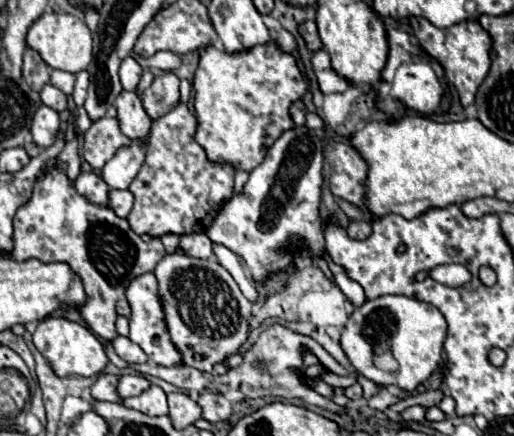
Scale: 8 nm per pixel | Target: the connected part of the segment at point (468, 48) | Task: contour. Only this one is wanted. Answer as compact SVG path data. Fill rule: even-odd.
M414 17L410 23L412 23L414 35L416 35L420 47L442 65L446 81L456 87L460 105L462 107L472 105L476 91L482 85L482 81L490 69L490 37L488 37L488 33L480 27L480 23L476 19L460 21L446 29L434 27L430 21L426 21L422 17Z

